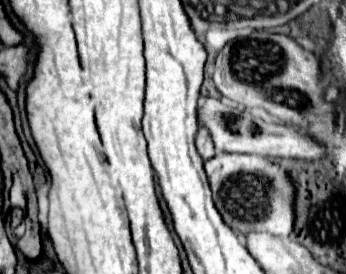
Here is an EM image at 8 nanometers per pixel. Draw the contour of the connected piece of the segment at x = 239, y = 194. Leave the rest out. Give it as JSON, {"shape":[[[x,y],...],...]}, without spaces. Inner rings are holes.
{"shape":[[[216,154],[212,160],[204,162],[204,170],[212,188],[216,210],[236,234],[242,236],[246,236],[248,232],[268,232],[274,236],[292,234],[296,220],[296,212],[294,212],[296,188],[282,166],[262,156]],[[246,174],[248,178],[242,178]]]}

